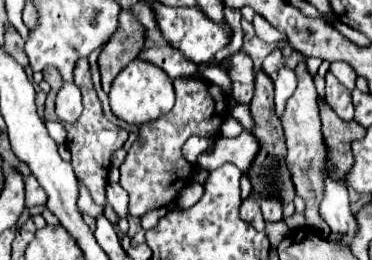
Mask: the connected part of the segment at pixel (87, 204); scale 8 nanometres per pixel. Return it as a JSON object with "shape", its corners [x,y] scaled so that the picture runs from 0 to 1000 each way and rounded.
{"shape":[[[210,696],[210,727],[210,804],[215,804],[215,819],[220,827],[242,827],[242,835],[274,827],[274,796],[247,773],[239,731],[218,696]]]}

